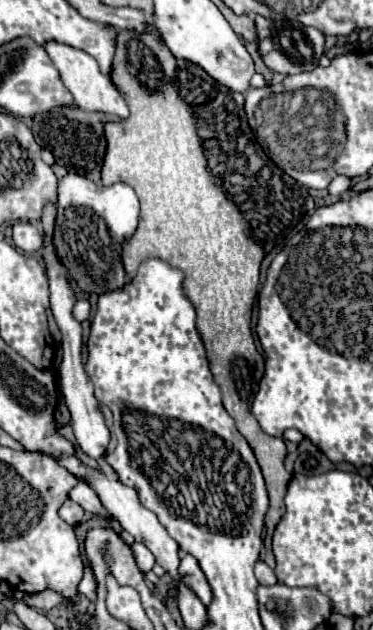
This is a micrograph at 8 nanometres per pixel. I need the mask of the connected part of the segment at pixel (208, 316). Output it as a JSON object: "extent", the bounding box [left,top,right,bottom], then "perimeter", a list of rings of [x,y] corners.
{"extent":[102,26,290,528],"perimeter":[[[146,26],[144,32],[120,30],[116,36],[110,78],[124,92],[130,116],[120,122],[106,122],[104,126],[106,154],[102,184],[124,182],[134,188],[140,200],[138,228],[122,244],[126,272],[136,272],[148,256],[160,258],[184,272],[182,288],[196,310],[196,328],[204,342],[214,380],[222,390],[224,408],[248,440],[262,468],[270,496],[264,522],[266,528],[274,528],[284,512],[284,494],[290,482],[290,474],[284,468],[286,444],[282,438],[262,432],[258,420],[250,414],[250,404],[264,372],[264,358],[258,354],[250,334],[250,308],[258,292],[264,248],[250,238],[250,222],[228,200],[218,178],[210,172],[196,120],[174,84],[178,60],[160,40],[152,26]]]}

